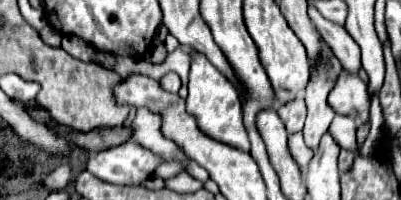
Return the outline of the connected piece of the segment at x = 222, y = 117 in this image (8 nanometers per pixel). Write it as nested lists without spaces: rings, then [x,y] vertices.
[[[191,53],[191,73],[189,73],[189,95],[185,99],[185,109],[191,117],[195,117],[197,127],[215,141],[221,141],[225,145],[233,145],[235,149],[249,151],[249,139],[247,131],[241,119],[241,103],[237,97],[235,87],[199,53]]]

